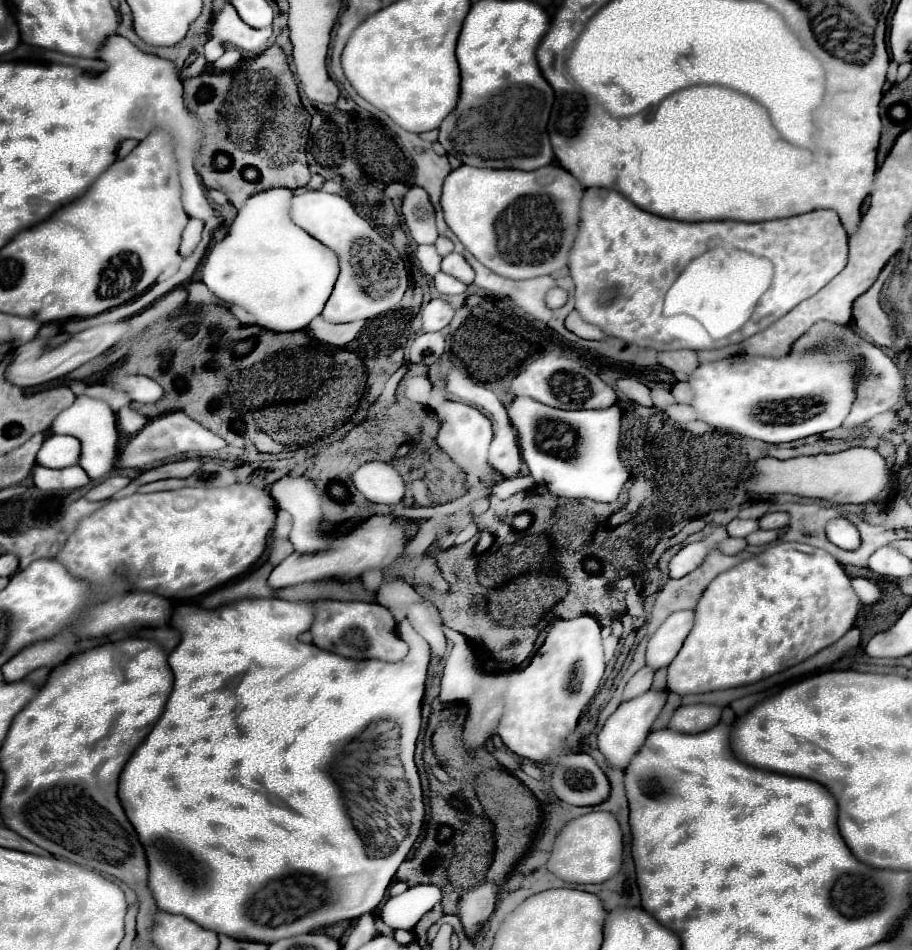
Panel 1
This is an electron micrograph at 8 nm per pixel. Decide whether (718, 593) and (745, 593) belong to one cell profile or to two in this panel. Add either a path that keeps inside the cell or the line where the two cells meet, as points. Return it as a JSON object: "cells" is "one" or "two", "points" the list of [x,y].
{"cells":"one","points":[[732,596]]}

